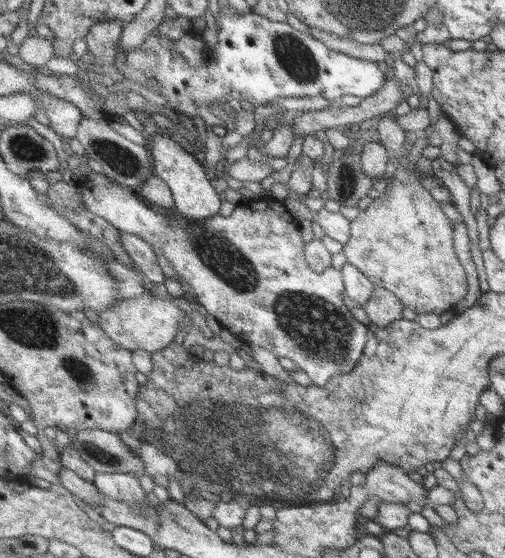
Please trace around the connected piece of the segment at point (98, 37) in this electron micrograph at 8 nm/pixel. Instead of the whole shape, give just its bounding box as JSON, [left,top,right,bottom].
[86,19,123,66]

